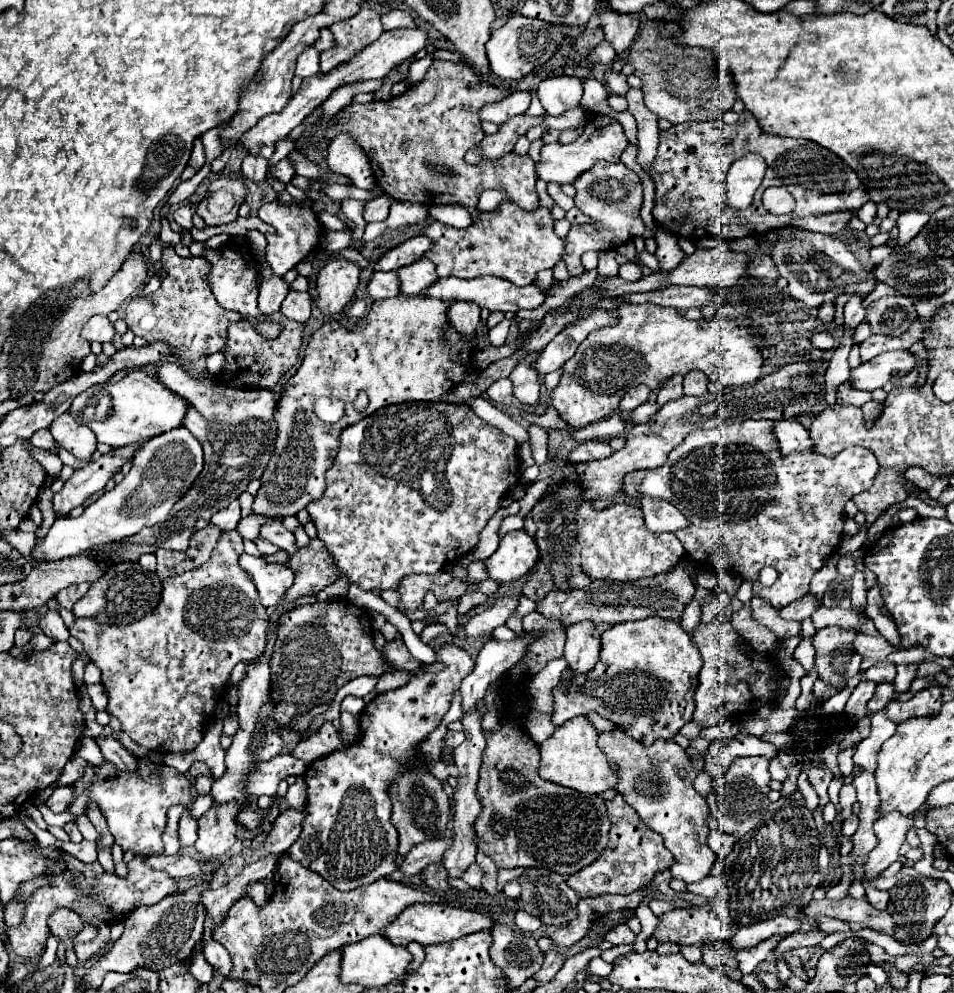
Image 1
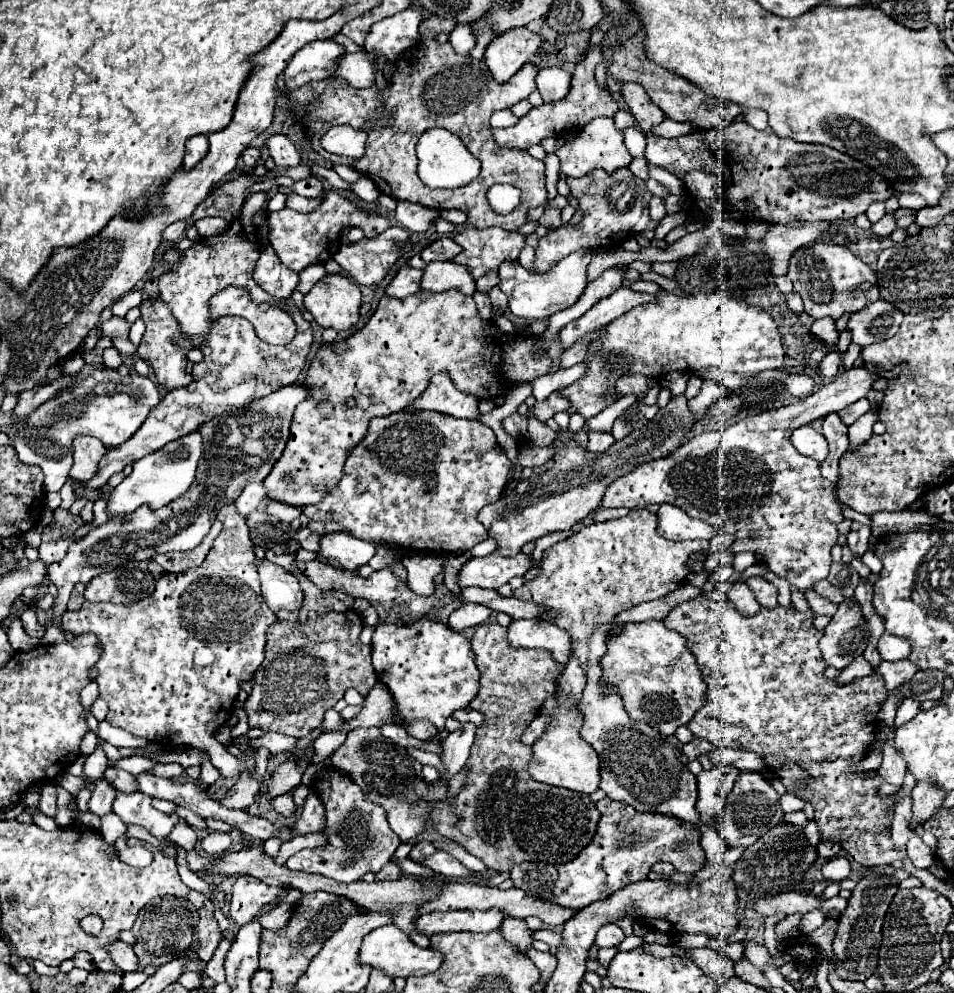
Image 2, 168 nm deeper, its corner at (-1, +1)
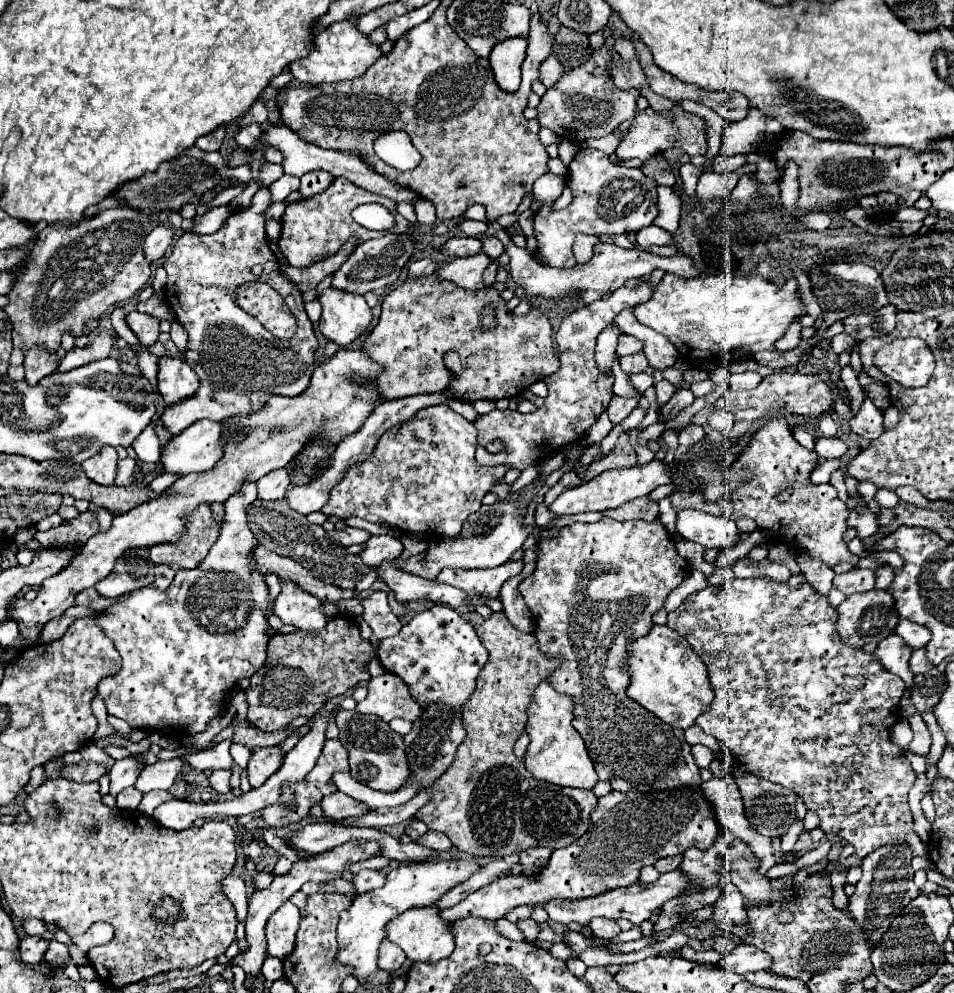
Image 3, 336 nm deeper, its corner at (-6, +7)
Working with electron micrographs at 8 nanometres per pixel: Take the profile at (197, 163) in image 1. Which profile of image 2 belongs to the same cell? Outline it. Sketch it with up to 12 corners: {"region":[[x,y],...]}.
{"region":[[204,134],[186,142],[184,170],[196,166],[208,154]]}

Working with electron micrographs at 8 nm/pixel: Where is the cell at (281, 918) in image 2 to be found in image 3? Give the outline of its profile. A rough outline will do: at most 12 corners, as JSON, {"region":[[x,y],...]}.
{"region":[[285,902],[267,922],[267,952],[295,946],[299,908]]}

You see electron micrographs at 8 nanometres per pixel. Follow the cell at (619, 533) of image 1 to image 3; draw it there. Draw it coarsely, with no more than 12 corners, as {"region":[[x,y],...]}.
{"region":[[659,516],[571,524],[519,592],[599,780],[701,786],[625,694],[689,572]]}

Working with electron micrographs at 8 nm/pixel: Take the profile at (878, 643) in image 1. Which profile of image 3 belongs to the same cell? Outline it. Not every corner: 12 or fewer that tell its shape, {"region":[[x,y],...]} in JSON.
{"region":[[899,620],[895,634],[911,648],[923,648],[931,634],[909,620]]}

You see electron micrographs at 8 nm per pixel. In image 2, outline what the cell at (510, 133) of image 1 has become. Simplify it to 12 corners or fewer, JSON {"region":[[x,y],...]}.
{"region":[[594,46],[576,66],[570,92],[494,130],[504,148],[528,150],[580,132],[618,104],[594,80]]}

